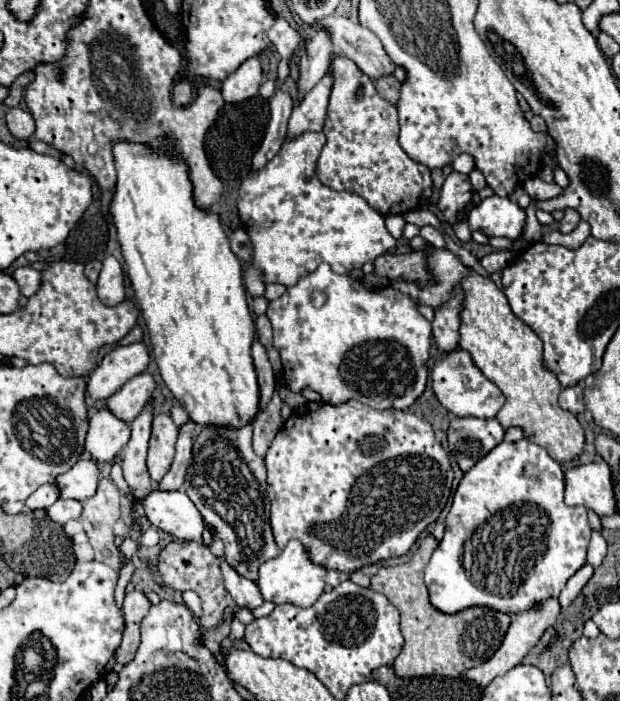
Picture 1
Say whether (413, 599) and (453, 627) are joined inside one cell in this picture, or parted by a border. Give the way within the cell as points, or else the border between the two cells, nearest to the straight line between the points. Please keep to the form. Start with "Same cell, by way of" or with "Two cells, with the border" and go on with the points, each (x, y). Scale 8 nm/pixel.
Same cell, by way of (433, 623)

